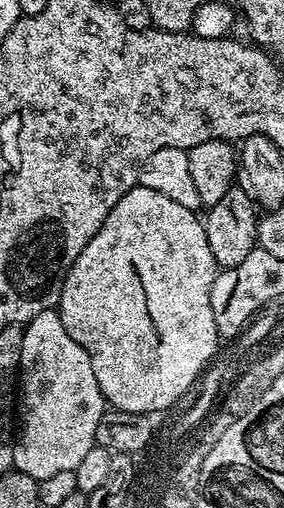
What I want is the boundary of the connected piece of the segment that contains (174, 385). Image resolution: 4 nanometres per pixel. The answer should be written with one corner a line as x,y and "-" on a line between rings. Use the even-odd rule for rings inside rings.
137,184
133,190
126,192
118,204
106,216
102,228
82,248
78,260
69,268
60,293
58,313
62,324
66,324
66,332
82,344
82,348
90,356
90,364
94,368
94,377
98,379
98,388
102,392
105,403
113,410
134,412
135,414
159,415
159,410
168,410
192,385
197,385
198,379
205,373
206,367
216,358
218,353
218,335
214,324
214,312
210,308
210,288
214,284
218,267
214,260
214,252
210,252
210,240
206,240
204,223
191,210
182,208
182,204
174,204
170,196
162,196
162,192
154,192
154,188
146,188

